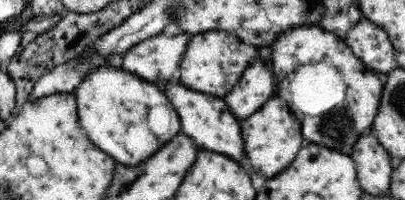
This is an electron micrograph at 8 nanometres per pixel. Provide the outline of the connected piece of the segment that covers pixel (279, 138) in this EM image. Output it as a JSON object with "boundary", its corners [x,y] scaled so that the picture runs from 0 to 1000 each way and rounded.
{"boundary":[[[672,475],[625,575],[595,600],[602,755],[617,830],[632,860],[672,890],[726,810],[741,740],[756,715],[743,670],[741,595],[731,595],[701,495]]]}

